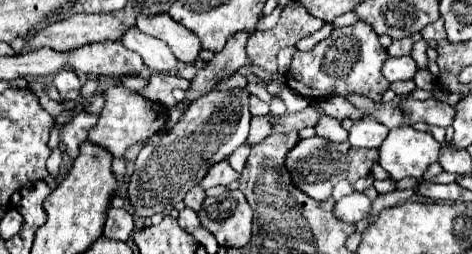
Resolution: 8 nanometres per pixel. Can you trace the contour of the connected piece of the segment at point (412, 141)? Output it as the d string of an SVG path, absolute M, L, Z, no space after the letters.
M411 126L393 128L379 148L379 164L391 180L421 178L423 172L437 162L441 144L427 132L417 132Z

